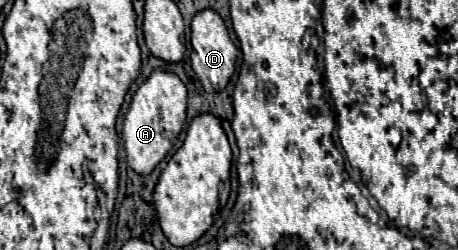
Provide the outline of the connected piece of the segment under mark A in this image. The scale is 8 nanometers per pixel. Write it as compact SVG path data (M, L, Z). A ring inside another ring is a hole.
M153 69L151 75L133 93L129 111L125 115L123 133L121 133L125 141L127 163L133 171L147 175L169 153L169 149L173 147L173 141L183 129L183 123L187 117L185 111L187 111L187 89L183 81L171 71Z

